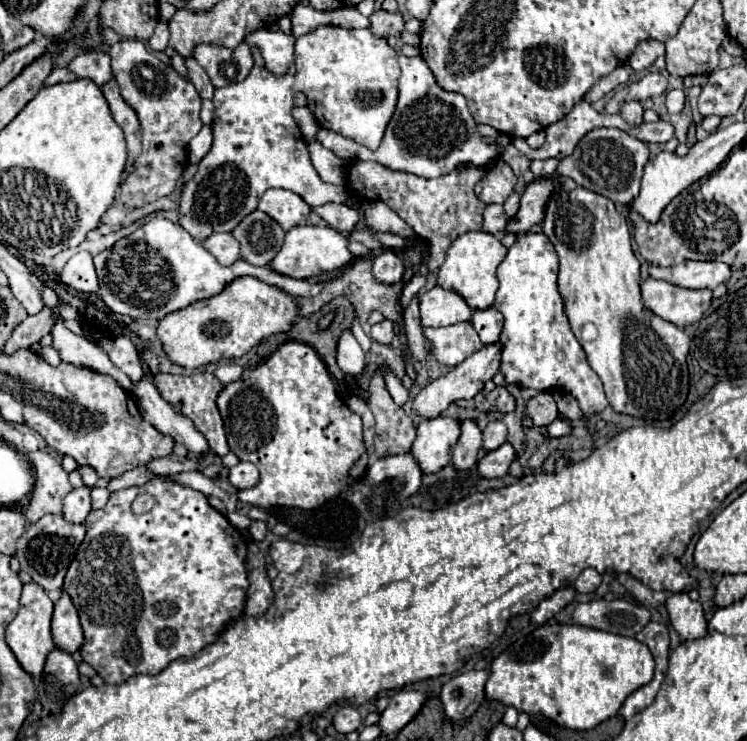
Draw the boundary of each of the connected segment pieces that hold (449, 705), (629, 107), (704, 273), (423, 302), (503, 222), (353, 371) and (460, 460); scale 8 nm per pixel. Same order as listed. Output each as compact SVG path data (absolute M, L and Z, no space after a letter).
M471 670L453 676L441 690L441 702L445 714L453 722L465 722L479 708L483 696L483 688L489 674L485 670Z
M625 102L621 106L619 114L627 124L641 124L643 122L643 106L639 102Z
M685 260L671 268L659 268L653 266L649 274L657 280L665 280L669 284L681 286L681 288L715 288L721 282L727 282L731 276L731 270L723 262L693 262Z
M439 286L427 290L421 296L419 308L421 308L421 326L431 328L469 322L473 314L473 310L459 294L455 294L453 290L443 290Z
M489 204L485 208L485 214L483 214L483 232L489 232L489 234L499 234L503 232L507 226L507 216L505 216L505 210L501 204Z
M345 330L339 338L337 364L349 376L359 376L365 368L365 354L363 354L359 342L355 340L355 336L351 334L351 330Z
M473 420L461 422L461 436L453 448L451 466L457 470L469 470L477 464L477 452L481 448L481 430Z

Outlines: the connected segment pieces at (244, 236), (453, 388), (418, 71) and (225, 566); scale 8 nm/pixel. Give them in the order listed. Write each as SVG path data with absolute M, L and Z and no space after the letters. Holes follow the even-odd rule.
M255 210L231 232L241 244L241 256L253 266L265 266L283 244L283 228L265 212Z
M491 344L491 346L483 346L479 352L475 352L473 356L469 356L467 360L463 360L461 364L457 364L449 374L429 382L413 400L413 408L419 416L423 418L435 418L439 414L443 414L447 410L447 406L459 398L473 398L487 380L491 380L497 370L499 370L499 358L501 358L501 346L499 344Z
M398 56L401 64L399 78L399 102L397 110L387 126L381 146L371 152L355 140L343 138L333 130L319 128L317 142L335 152L345 162L351 160L377 160L387 168L397 172L409 172L421 178L437 178L453 172L459 164L471 164L479 168L489 168L497 160L497 146L485 144L477 132L477 124L471 118L467 108L467 100L461 94L443 90L437 82L429 66L421 56L405 58Z
M155 476L153 480L149 480L143 486L133 486L133 488L119 490L119 492L111 492L111 498L109 498L107 506L101 508L101 510L93 510L87 516L85 524L87 524L87 536L81 542L81 548L77 550L77 556L75 556L73 564L69 564L63 590L71 596L75 608L79 612L83 632L85 632L85 642L81 646L81 656L83 656L83 660L87 664L93 666L93 670L107 684L123 684L125 680L129 680L135 674L151 674L151 676L155 676L161 670L165 670L173 660L177 660L177 658L191 658L201 648L213 644L217 640L217 636L227 628L229 622L233 622L233 620L243 616L245 602L247 602L247 590L249 590L249 580L247 580L247 570L245 570L247 544L245 544L241 532L235 526L231 526L229 520L221 512L217 512L213 506L209 506L205 494L201 494L197 490L191 490L191 488L185 488L181 484L169 482L169 480L161 478L161 476ZM143 492L153 494L157 498L157 506L149 514L135 516L131 512L131 502L135 500L137 494L143 494Z

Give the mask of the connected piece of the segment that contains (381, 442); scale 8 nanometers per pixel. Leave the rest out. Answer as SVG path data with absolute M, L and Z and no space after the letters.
M375 374L369 386L369 408L375 416L377 456L409 452L415 440L415 426L407 412L393 402L383 376Z

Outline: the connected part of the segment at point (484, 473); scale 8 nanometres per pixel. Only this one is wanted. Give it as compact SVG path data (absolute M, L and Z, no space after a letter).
M505 442L501 448L487 452L479 464L477 464L477 472L481 478L501 478L507 474L511 460L515 458L515 450L509 442Z

